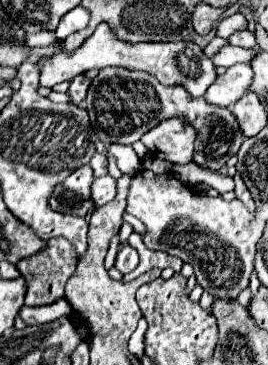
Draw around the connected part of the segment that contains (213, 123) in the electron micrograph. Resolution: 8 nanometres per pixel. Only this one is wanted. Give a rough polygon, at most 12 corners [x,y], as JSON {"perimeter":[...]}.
{"perimeter":[[104,68],[86,112],[106,144],[156,122],[196,128],[194,162],[220,170],[244,136],[228,108],[146,72]]}

